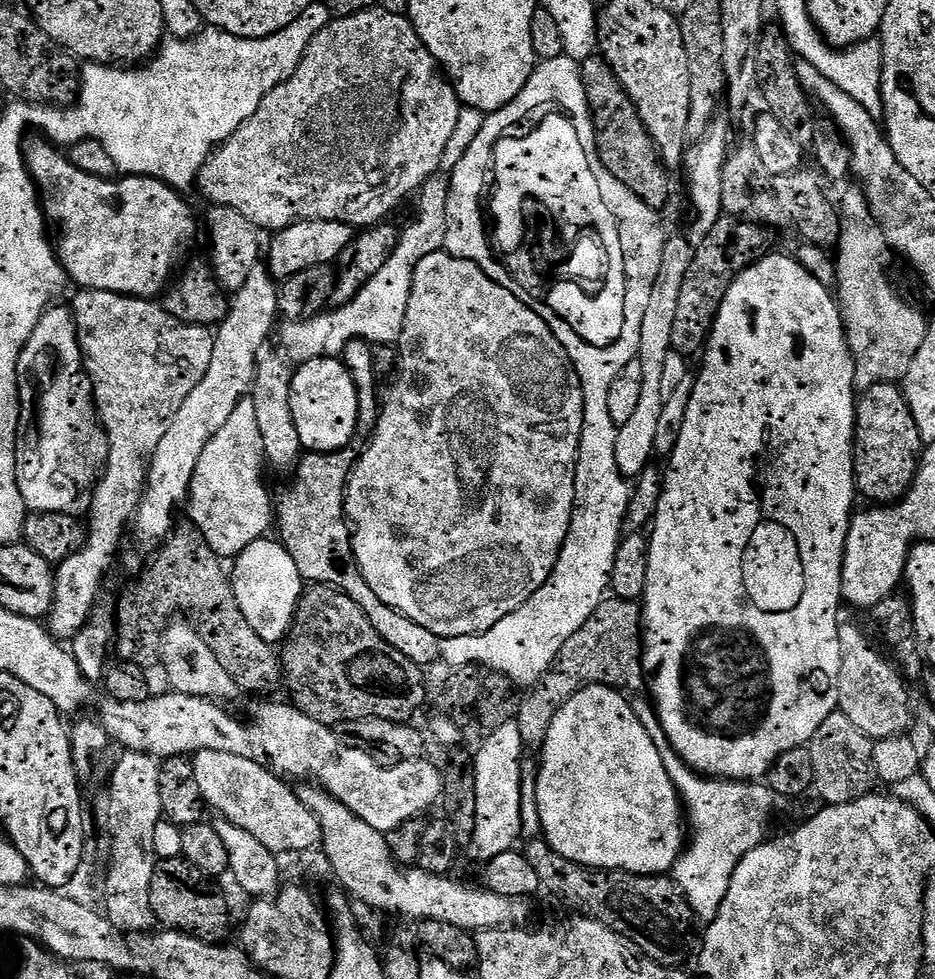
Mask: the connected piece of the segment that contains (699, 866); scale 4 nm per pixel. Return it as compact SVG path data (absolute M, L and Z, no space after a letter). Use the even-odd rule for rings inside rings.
M677 771L673 775L672 781L676 787L676 793L679 794L682 801L687 823L688 820L692 823L692 832L690 828L690 839L676 860L674 879L688 900L693 917L697 921L710 922L718 914L718 910L726 898L726 890L730 890L730 878L734 878L734 870L738 866L738 862L742 862L742 858L746 858L746 854L750 854L750 850L754 850L759 844L764 843L769 835L768 823L772 820L772 811L782 804L782 798L764 782L717 780L705 776L702 772L683 771L680 773Z

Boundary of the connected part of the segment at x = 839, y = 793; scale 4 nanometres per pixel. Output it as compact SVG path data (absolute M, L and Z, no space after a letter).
M834 711L830 718L818 728L818 734L814 734L810 751L814 758L814 792L824 799L825 805L829 804L855 804L863 801L872 792L872 787L877 787L876 767L874 766L874 750L872 749L873 741L850 718L846 718L839 712Z

